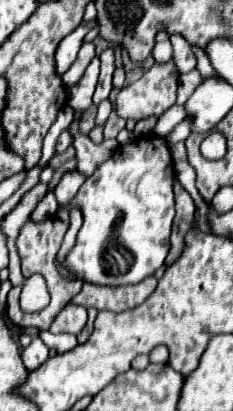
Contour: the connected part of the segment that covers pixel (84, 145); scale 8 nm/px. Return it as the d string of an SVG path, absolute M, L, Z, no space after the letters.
M72 123L72 135L72 145L76 147L76 171L80 171L84 177L90 177L90 173L94 173L96 167L110 159L118 149L116 139L104 139L102 143L94 143L88 135L82 135L78 131L78 123Z

